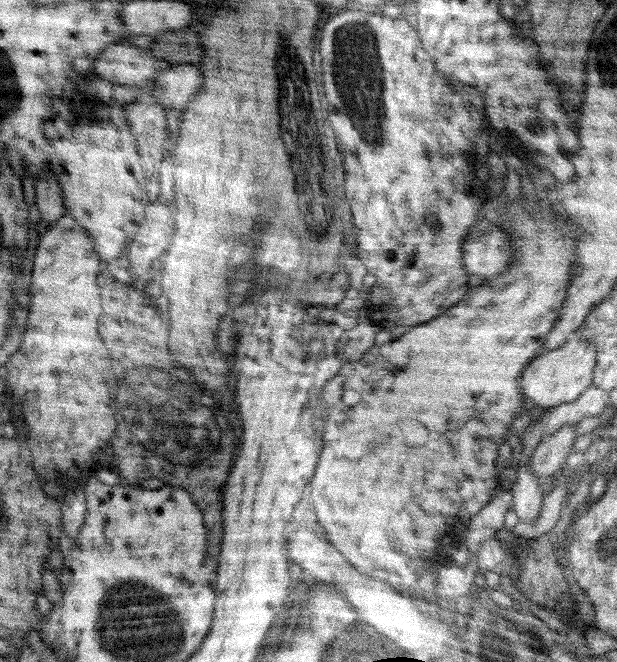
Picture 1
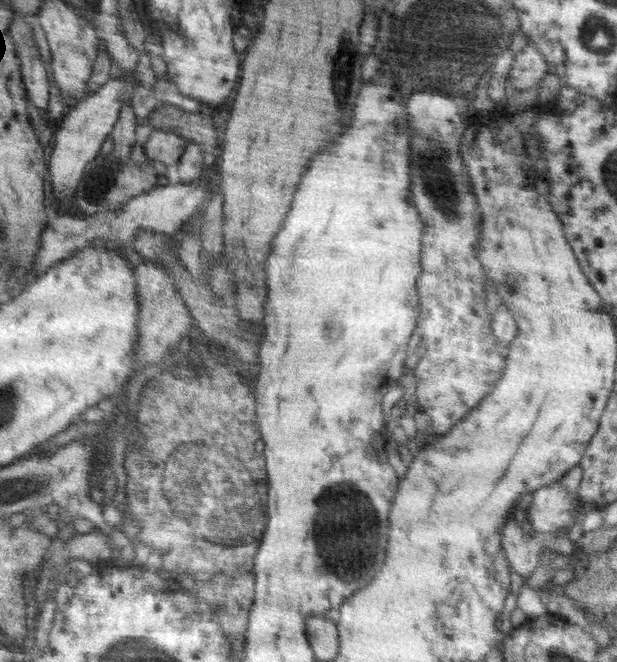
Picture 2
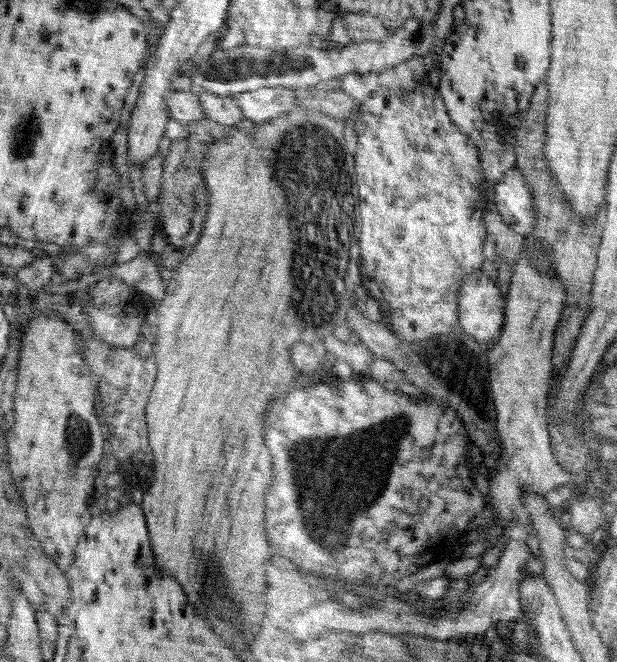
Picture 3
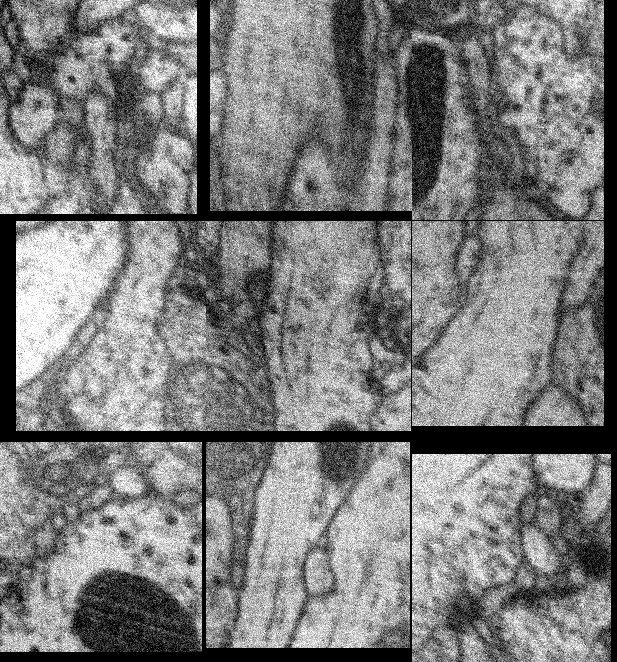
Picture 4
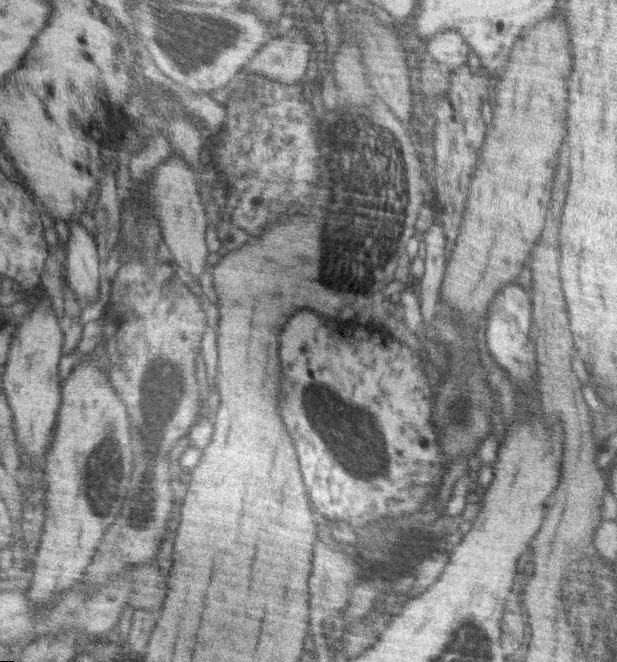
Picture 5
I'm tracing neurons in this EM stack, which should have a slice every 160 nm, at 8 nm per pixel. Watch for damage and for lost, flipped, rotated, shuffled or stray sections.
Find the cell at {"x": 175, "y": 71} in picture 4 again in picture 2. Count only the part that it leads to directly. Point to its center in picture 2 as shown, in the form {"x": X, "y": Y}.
{"x": 164, "y": 145}

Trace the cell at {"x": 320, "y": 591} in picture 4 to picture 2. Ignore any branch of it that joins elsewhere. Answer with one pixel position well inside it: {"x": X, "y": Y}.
{"x": 325, "y": 637}

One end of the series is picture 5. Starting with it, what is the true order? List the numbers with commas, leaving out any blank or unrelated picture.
5, 3, 1, 4, 2

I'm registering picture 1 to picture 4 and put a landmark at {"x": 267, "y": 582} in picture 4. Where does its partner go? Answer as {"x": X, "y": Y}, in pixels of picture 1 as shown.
{"x": 243, "y": 554}

